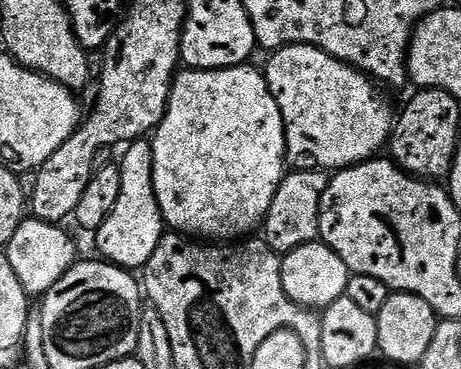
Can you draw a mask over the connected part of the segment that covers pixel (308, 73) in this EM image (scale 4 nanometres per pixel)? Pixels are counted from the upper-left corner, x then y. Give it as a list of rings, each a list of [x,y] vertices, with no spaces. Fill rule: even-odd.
[[[287,45],[270,56],[269,65],[263,72],[271,95],[282,112],[286,135],[285,159],[294,170],[348,169],[351,165],[376,158],[380,154],[377,152],[388,146],[389,137],[393,134],[395,109],[385,102],[383,94],[377,93],[378,86],[352,65],[335,59],[314,45]]]

